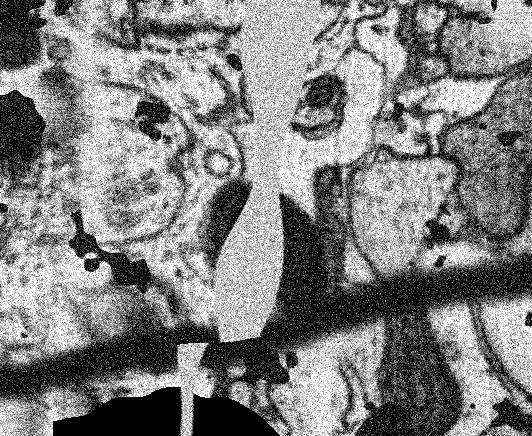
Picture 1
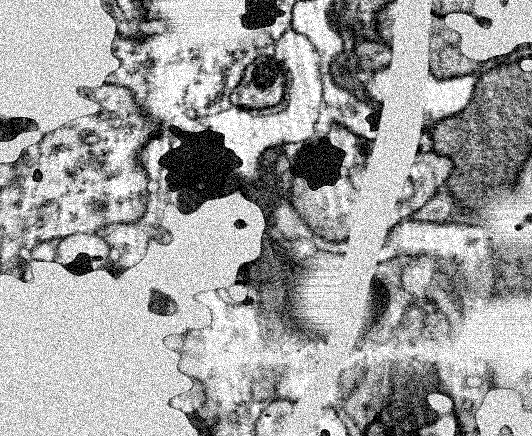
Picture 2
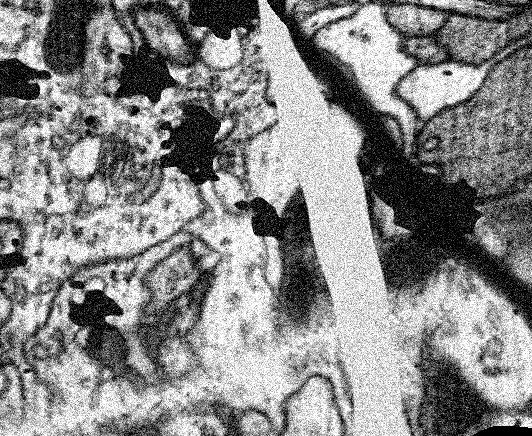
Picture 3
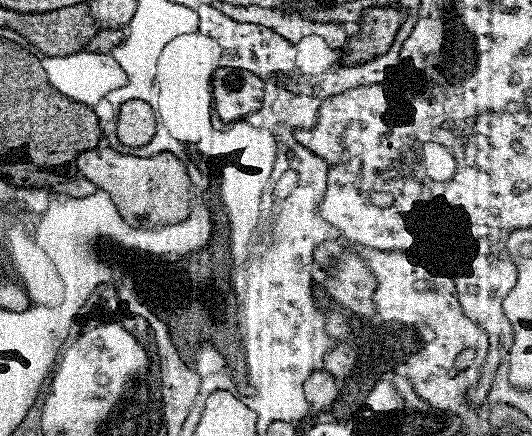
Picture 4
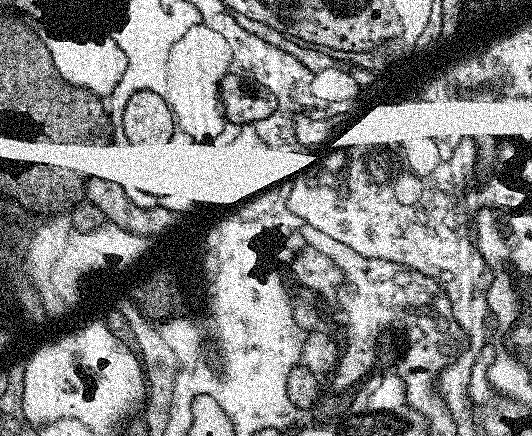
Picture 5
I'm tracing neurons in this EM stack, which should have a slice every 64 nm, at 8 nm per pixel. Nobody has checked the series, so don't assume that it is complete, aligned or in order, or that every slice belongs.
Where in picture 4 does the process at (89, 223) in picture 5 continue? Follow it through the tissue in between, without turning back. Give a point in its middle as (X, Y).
(77, 188)

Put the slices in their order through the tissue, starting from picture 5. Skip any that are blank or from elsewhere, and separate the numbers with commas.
5, 3, 4, 1, 2

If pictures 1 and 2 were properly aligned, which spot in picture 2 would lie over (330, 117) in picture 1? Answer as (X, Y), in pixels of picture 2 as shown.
(277, 98)

